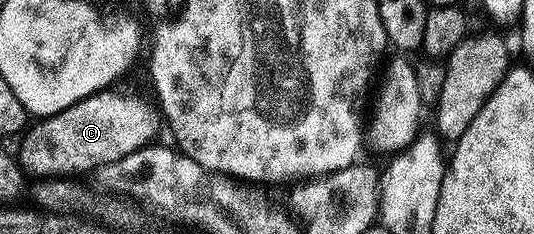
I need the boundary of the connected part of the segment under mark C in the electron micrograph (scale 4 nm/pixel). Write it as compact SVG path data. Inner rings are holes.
M109 87L66 107L66 111L39 118L36 126L33 124L23 134L24 142L18 152L19 168L33 173L31 176L36 179L66 179L70 173L86 175L104 164L124 159L139 148L146 148L159 138L156 136L160 133L160 125L162 129L162 113L149 101L136 93L123 93L120 87Z

